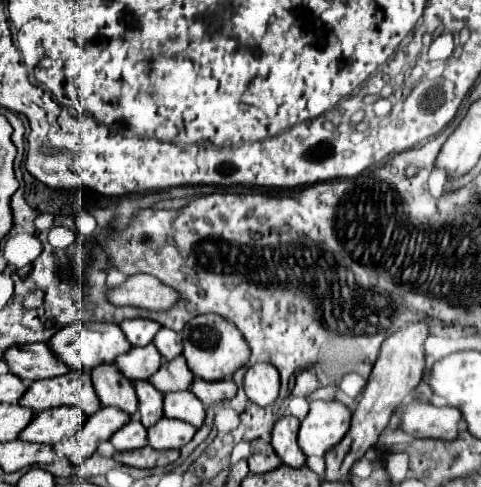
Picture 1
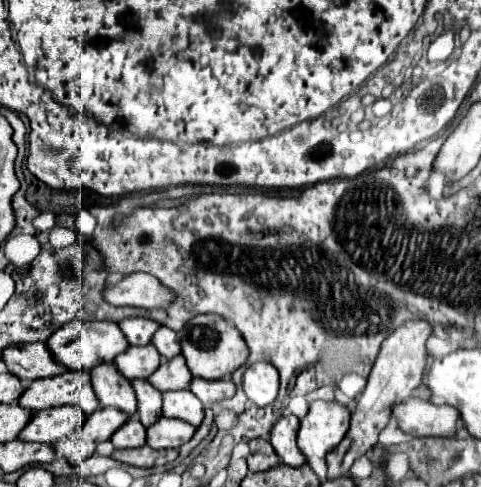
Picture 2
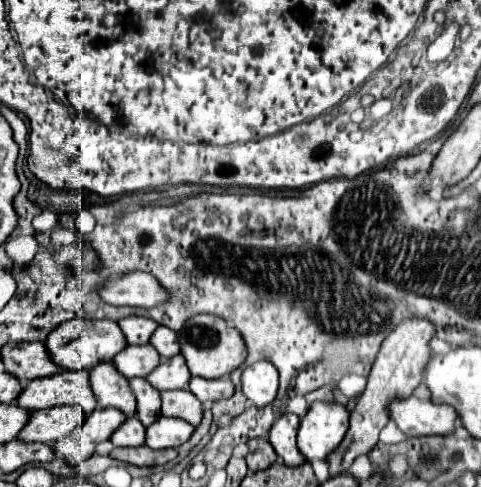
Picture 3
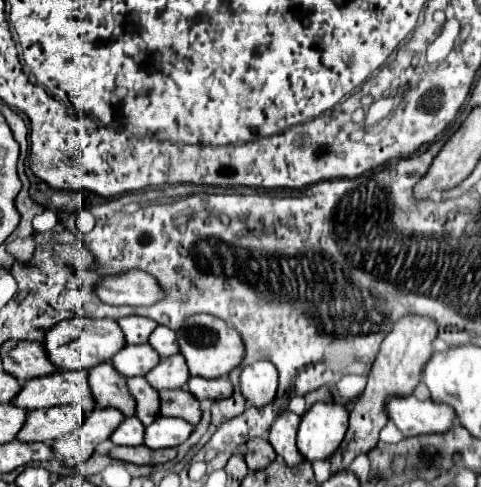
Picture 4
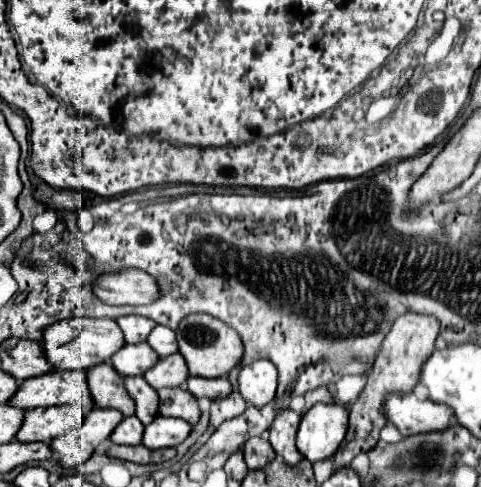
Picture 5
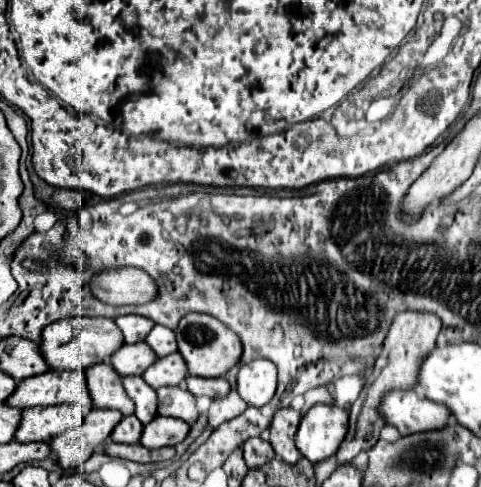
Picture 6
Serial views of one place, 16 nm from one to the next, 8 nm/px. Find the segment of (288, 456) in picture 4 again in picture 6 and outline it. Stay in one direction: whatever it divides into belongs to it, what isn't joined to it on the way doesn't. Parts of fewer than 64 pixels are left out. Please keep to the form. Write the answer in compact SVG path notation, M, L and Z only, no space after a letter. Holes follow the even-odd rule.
M280 408L270 424L270 444L274 452L288 464L296 464L302 454L294 444L294 434L300 424L300 414L292 408Z

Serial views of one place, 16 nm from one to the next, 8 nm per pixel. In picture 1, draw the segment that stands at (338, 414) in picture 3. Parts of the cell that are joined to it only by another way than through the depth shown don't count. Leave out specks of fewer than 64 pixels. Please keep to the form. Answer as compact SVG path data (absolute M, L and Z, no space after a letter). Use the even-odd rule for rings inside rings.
M338 400L310 402L310 412L300 424L298 444L306 456L324 456L348 432L352 412Z

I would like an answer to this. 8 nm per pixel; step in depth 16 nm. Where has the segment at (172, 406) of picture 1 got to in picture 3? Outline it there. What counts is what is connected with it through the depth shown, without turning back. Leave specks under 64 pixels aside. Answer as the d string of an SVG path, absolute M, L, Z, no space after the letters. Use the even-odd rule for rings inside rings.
M188 390L162 392L162 416L172 416L198 426L202 420L202 402Z

